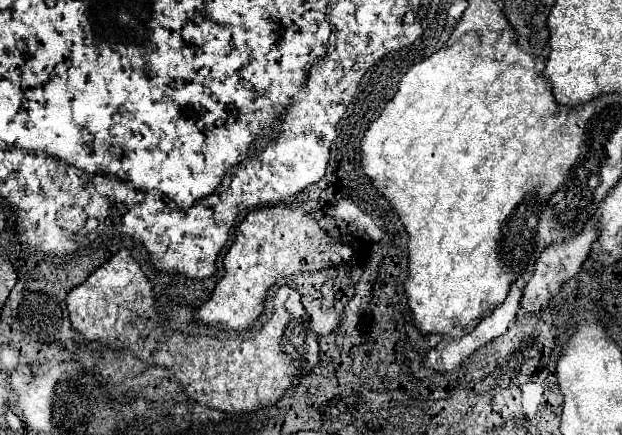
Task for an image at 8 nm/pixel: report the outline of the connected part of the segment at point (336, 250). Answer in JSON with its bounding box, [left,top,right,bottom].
[197,206,353,330]

